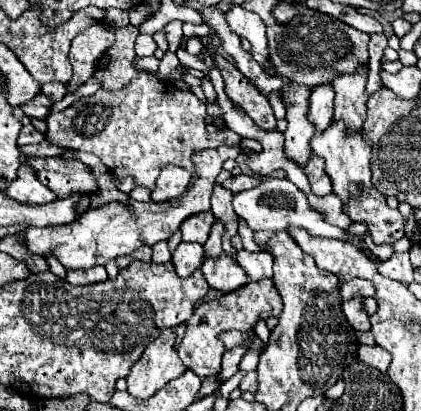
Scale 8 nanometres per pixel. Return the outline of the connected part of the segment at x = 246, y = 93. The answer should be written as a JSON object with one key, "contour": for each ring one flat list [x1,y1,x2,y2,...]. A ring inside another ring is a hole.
{"contour":[[202,48,202,54,210,56,216,64,216,68,222,72,224,78,224,92,230,100,234,100,260,128,264,130,274,130,276,128,276,118,274,112,268,104,268,98,258,92,254,84,250,84,238,70,236,66,226,60,224,56,210,54,208,48]]}

